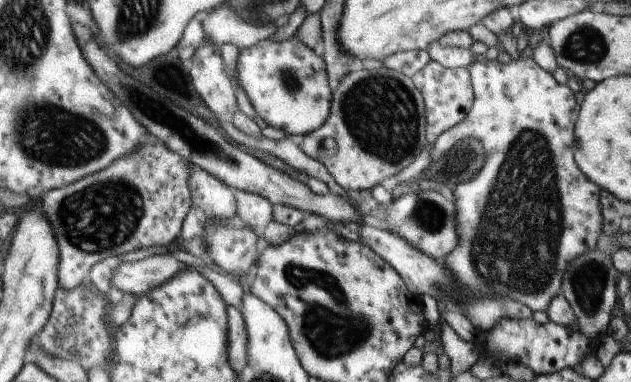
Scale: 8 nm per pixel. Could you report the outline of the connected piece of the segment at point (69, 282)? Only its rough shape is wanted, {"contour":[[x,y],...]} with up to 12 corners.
{"contour":[[149,142],[44,192],[58,288],[181,237],[191,166]]}

